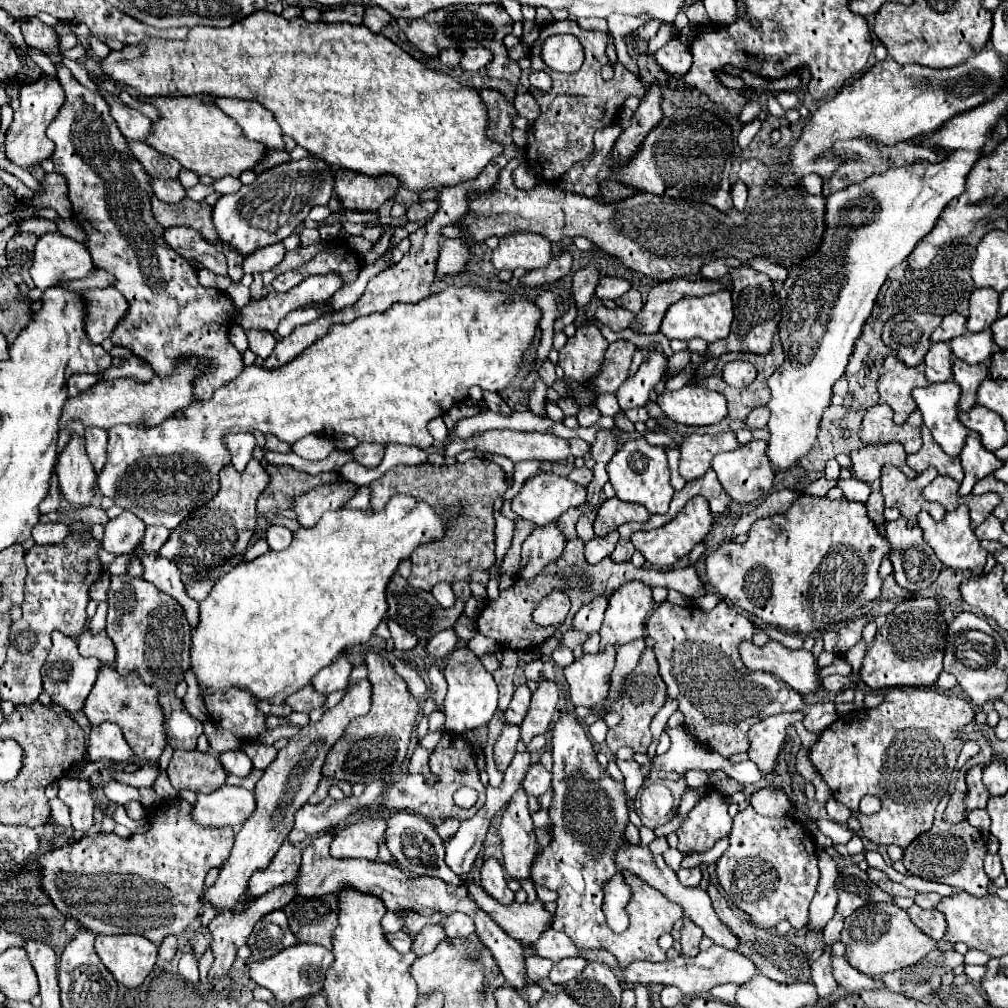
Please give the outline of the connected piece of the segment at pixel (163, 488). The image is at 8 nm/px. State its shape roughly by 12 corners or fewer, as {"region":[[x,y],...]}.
{"region":[[446,287],[110,427],[98,493],[172,531],[228,433],[430,449],[516,377],[540,309]]}

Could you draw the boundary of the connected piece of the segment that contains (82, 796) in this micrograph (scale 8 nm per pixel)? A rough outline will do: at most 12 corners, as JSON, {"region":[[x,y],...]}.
{"region":[[60,779],[58,799],[70,807],[72,827],[90,831],[90,781]]}

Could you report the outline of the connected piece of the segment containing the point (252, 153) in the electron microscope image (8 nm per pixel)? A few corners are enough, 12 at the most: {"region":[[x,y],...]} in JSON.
{"region":[[142,97],[146,143],[196,175],[240,177],[266,155],[202,97]]}

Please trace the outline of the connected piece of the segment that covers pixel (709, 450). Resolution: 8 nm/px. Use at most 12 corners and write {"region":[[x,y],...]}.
{"region":[[734,433],[688,435],[680,475],[702,477],[718,453],[734,451]]}

